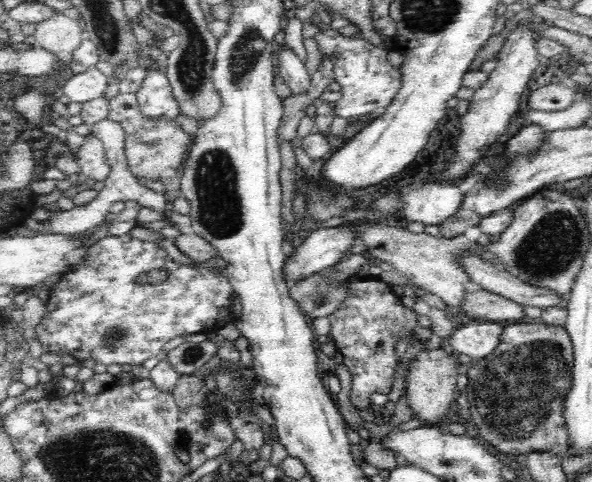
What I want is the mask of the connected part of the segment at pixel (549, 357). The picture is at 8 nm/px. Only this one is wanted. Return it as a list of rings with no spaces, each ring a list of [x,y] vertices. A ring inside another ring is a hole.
[[[512,323],[504,327],[497,348],[481,360],[466,366],[468,383],[463,392],[468,396],[476,437],[483,438],[483,442],[493,453],[507,454],[522,464],[527,463],[527,454],[531,452],[569,456],[567,452],[571,450],[571,446],[564,405],[571,390],[573,363],[573,344],[565,328],[545,323]]]

